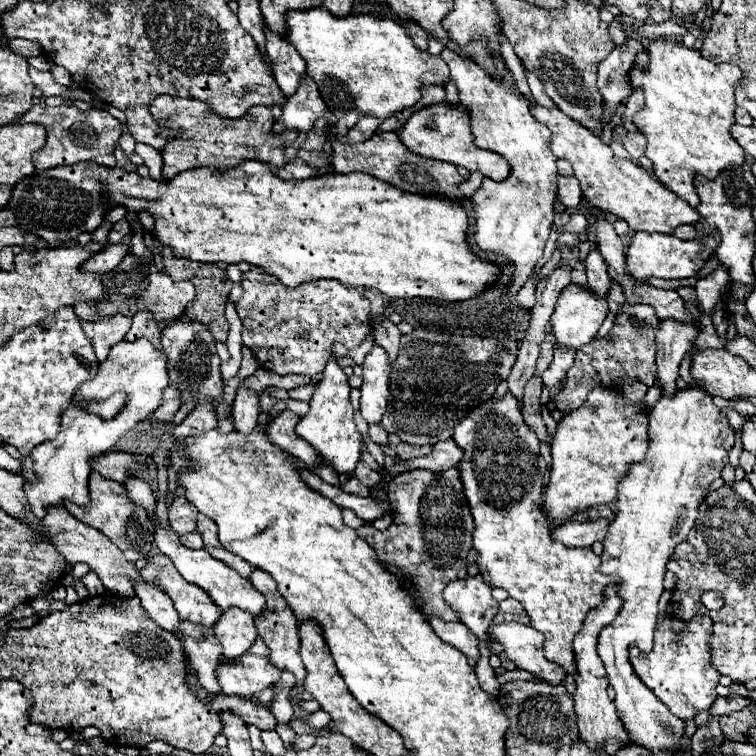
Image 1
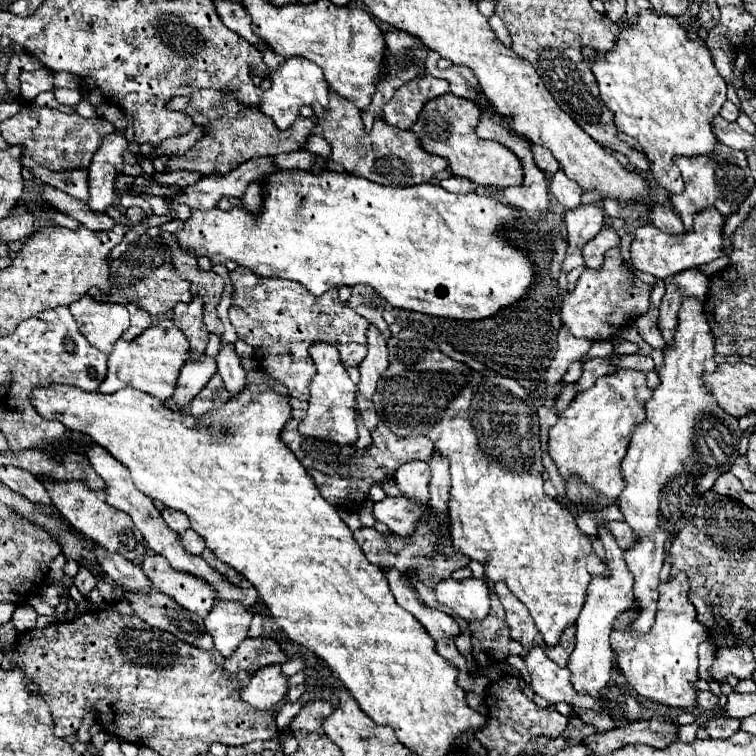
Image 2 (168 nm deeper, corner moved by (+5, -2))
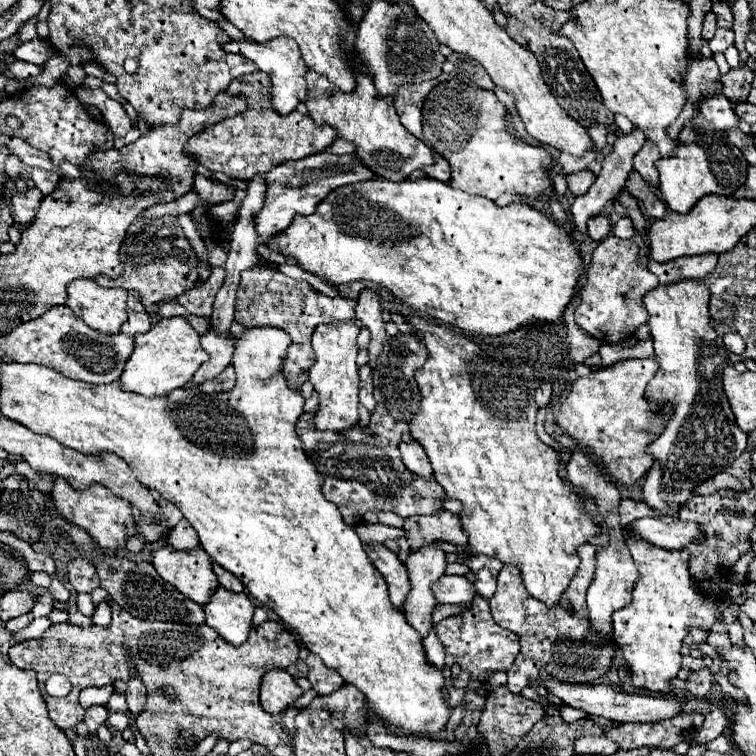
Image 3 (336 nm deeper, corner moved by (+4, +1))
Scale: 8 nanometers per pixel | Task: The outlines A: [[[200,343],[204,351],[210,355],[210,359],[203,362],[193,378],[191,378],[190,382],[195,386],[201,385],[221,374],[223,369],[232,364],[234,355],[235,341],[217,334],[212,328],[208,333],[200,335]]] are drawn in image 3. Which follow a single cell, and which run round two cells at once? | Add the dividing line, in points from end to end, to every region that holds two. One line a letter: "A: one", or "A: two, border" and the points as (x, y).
A: one

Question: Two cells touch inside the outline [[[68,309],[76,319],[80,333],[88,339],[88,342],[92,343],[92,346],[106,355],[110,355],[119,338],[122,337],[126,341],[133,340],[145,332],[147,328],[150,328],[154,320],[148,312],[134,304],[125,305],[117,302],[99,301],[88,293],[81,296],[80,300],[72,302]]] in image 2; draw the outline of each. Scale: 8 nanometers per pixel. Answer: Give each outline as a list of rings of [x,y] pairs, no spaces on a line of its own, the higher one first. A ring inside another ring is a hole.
[[[90,294],[68,306],[78,329],[92,346],[110,355],[114,344],[130,327],[127,305],[99,301]]]
[[[127,304],[127,310],[129,312],[130,327],[122,334],[122,339],[129,341],[133,340],[137,336],[140,336],[142,332],[145,332],[147,328],[150,328],[154,318],[151,317],[148,312],[138,308],[134,304]]]

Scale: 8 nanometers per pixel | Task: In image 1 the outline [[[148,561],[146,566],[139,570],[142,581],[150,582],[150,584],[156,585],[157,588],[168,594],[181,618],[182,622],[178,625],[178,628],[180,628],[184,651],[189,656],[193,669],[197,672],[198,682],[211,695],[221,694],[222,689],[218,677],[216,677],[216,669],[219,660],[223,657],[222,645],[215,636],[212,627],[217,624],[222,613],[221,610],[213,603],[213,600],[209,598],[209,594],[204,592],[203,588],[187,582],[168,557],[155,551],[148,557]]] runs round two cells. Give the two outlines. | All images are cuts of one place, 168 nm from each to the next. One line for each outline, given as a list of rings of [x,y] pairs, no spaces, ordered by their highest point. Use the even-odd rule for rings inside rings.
[[[153,552],[150,557],[148,557],[148,561],[146,566],[139,570],[142,581],[150,582],[150,584],[156,585],[157,588],[162,589],[165,594],[168,594],[181,621],[188,621],[191,622],[191,624],[201,625],[207,628],[212,628],[212,626],[217,624],[222,612],[219,610],[219,607],[213,603],[213,600],[209,598],[209,594],[204,592],[203,588],[199,588],[187,582],[187,580],[179,574],[179,571],[175,568],[175,564],[160,552]]]
[[[182,621],[178,628],[180,628],[184,651],[189,656],[193,669],[197,672],[201,687],[211,695],[221,694],[222,689],[216,677],[216,669],[223,653],[222,645],[215,636],[213,627],[207,628]]]

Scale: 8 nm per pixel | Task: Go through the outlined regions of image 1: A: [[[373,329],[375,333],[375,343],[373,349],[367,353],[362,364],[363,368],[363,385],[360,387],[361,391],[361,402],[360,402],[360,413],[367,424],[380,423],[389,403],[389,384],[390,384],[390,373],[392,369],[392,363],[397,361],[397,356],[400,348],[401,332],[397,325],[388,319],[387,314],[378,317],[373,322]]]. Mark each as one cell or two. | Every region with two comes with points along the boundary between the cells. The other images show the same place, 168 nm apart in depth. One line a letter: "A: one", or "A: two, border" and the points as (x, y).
A: two, border (375, 343), (384, 350), (390, 364)

